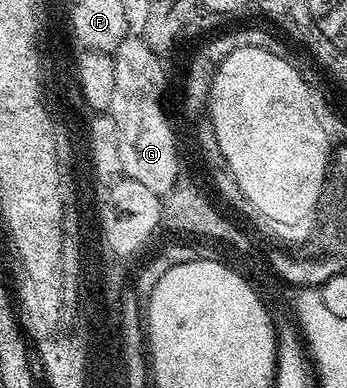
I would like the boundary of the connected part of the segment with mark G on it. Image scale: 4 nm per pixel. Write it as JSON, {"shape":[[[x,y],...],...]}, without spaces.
{"shape":[[[130,36],[113,53],[114,87],[108,112],[118,126],[118,160],[123,175],[145,185],[156,195],[171,193],[180,174],[176,136],[161,104],[166,74],[157,51]]]}

